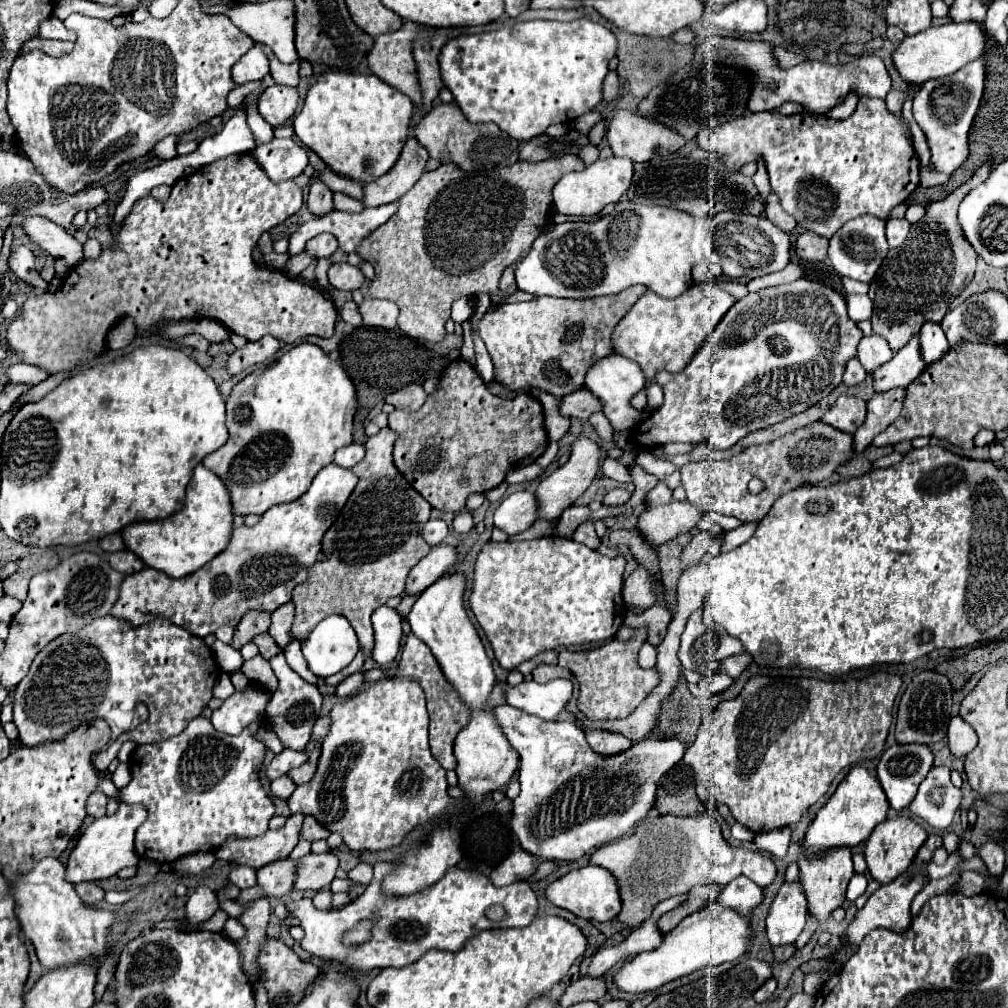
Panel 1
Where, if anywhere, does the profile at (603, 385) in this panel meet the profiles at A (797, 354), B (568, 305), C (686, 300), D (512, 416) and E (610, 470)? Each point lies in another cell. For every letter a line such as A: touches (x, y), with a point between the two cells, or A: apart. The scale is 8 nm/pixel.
A: touches (635, 423)
B: touches (592, 364)
C: touches (635, 362)
D: apart
E: apart

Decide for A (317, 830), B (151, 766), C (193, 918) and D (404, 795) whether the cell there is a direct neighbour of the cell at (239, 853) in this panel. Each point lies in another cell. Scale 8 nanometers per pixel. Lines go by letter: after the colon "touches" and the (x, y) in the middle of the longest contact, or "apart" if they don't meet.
A: touches (301, 827)
B: touches (240, 837)
C: apart
D: touches (301, 812)

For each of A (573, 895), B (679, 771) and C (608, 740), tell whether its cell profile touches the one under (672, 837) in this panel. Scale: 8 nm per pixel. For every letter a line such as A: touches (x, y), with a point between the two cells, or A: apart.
A: touches (615, 884)
B: touches (684, 814)
C: apart

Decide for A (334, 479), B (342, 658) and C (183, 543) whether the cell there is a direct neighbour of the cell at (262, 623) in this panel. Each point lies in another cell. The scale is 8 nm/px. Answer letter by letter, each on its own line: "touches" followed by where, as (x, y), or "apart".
A: touches (249, 611)
B: apart
C: apart

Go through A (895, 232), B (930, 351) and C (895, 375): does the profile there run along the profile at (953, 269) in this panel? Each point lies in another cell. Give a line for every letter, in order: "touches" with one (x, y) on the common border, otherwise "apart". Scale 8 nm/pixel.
A: touches (904, 240)
B: touches (926, 322)
C: touches (907, 343)

